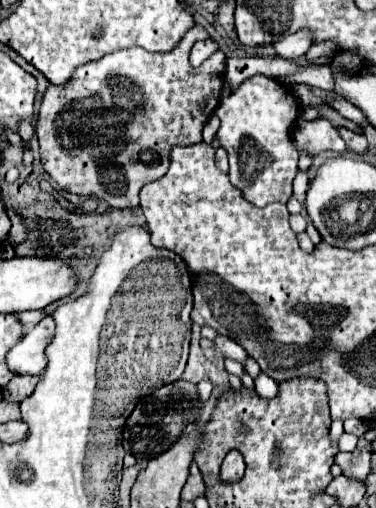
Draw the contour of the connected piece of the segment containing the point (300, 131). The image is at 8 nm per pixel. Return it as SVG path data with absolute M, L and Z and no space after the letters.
M296 119L296 125L292 129L292 141L300 153L308 153L310 157L316 157L324 151L344 153L346 143L338 135L336 127L328 119Z

